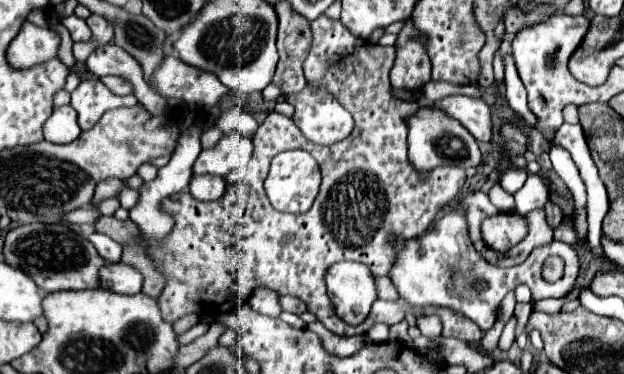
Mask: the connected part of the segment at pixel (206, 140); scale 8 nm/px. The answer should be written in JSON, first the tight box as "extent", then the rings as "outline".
{"extent":[201,126,223,148],"outline":[[[211,126],[211,128],[207,128],[203,134],[201,134],[201,146],[203,148],[209,148],[209,146],[213,146],[219,138],[223,136],[223,132],[219,130],[219,128],[215,128],[215,126]]]}

